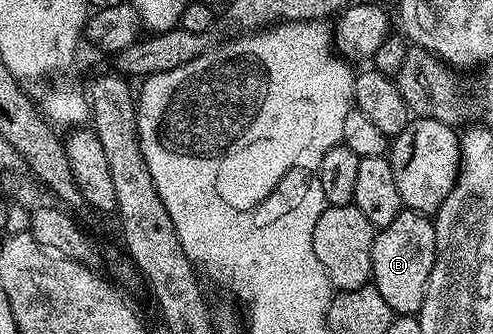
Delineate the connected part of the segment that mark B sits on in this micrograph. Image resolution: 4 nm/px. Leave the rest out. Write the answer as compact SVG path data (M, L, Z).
M402 208L399 215L395 215L392 223L387 227L376 230L371 247L371 263L373 264L373 276L371 284L377 288L379 295L387 302L387 307L393 309L397 315L420 314L425 296L427 295L427 279L431 279L431 267L435 263L437 254L437 236L433 221L426 214L414 213L413 210Z

